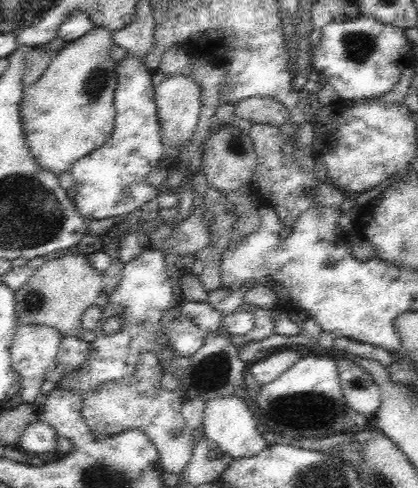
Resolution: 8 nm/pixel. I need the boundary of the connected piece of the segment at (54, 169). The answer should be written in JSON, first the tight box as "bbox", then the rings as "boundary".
{"bbox":[20,26,117,178],"boundary":[[[95,26],[93,31],[89,31],[87,35],[83,35],[83,38],[77,39],[76,41],[69,42],[66,44],[61,44],[59,53],[56,57],[51,60],[51,63],[45,69],[45,72],[41,75],[41,78],[33,83],[29,88],[25,88],[23,92],[23,99],[20,105],[20,114],[21,114],[21,123],[23,126],[23,131],[25,134],[26,145],[31,153],[31,156],[46,172],[47,175],[51,175],[57,178],[57,176],[63,171],[69,171],[75,162],[78,162],[79,159],[86,157],[91,154],[91,151],[103,147],[109,139],[111,139],[111,134],[113,128],[115,127],[115,118],[116,118],[116,109],[114,106],[114,93],[117,89],[117,62],[111,58],[111,49],[114,46],[112,39],[112,32],[104,29],[103,27]]]}

